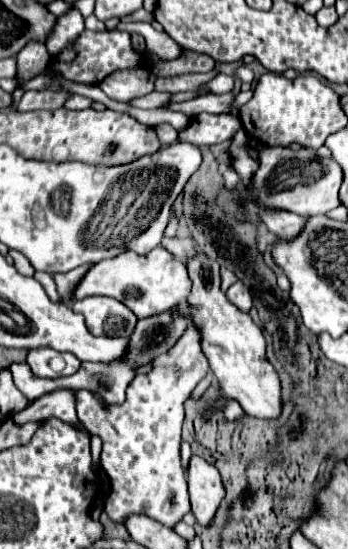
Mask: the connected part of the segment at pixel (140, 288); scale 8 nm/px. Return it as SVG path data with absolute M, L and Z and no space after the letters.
M155 247L147 255L137 255L133 251L125 251L117 257L105 259L97 265L93 265L85 279L77 283L77 289L73 291L73 301L85 299L89 295L107 295L121 303L125 303L139 319L159 315L179 303L183 303L189 295L191 281L187 275L185 263L177 261L169 251L163 247Z

